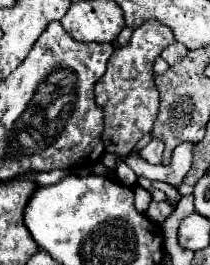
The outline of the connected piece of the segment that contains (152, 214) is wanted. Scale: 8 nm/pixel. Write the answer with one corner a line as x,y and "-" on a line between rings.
151,201
149,208
146,212
147,217
158,225
162,225
175,210
167,201
156,202

